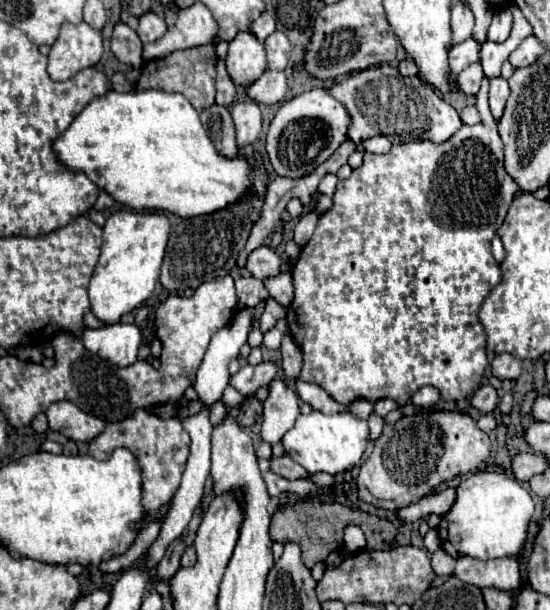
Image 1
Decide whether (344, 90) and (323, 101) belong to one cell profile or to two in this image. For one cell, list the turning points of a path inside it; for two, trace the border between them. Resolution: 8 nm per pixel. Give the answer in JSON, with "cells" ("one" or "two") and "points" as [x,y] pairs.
{"cells":"two","points":[[326,86],[326,89],[338,101],[341,101],[341,104],[345,105],[347,112],[351,115],[352,124],[348,138]]}

